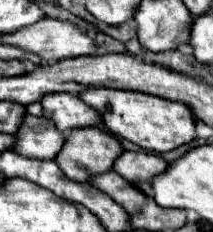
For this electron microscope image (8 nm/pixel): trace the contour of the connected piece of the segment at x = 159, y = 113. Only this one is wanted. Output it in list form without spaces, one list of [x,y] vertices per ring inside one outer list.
[[[87,88],[79,94],[83,102],[95,108],[101,116],[101,124],[107,132],[117,138],[125,138],[143,150],[169,152],[181,144],[195,138],[195,118],[189,108],[181,102],[171,102],[153,94],[143,94],[135,90],[113,90],[113,88]]]

